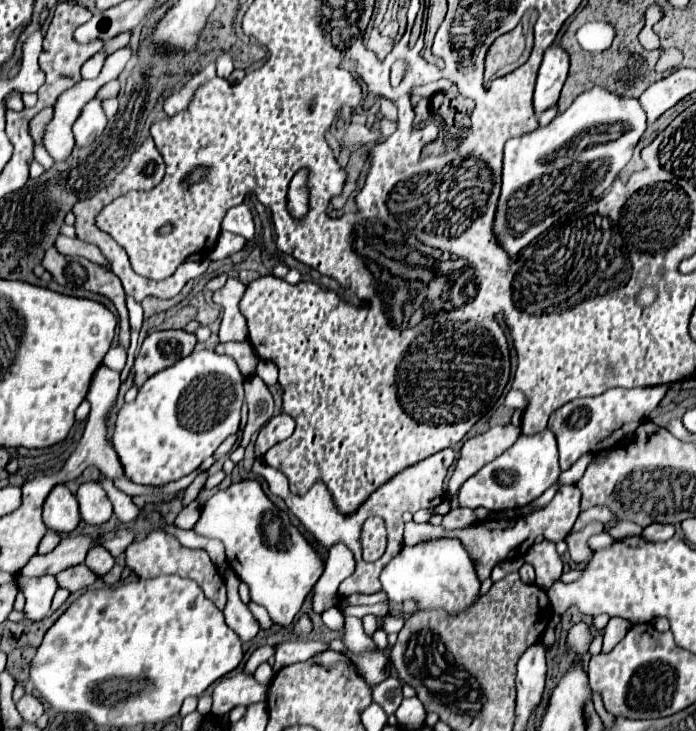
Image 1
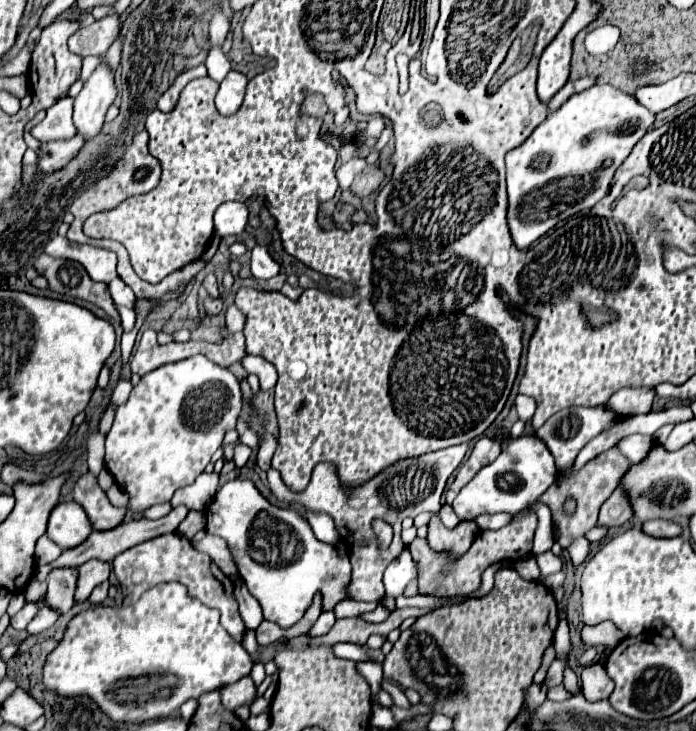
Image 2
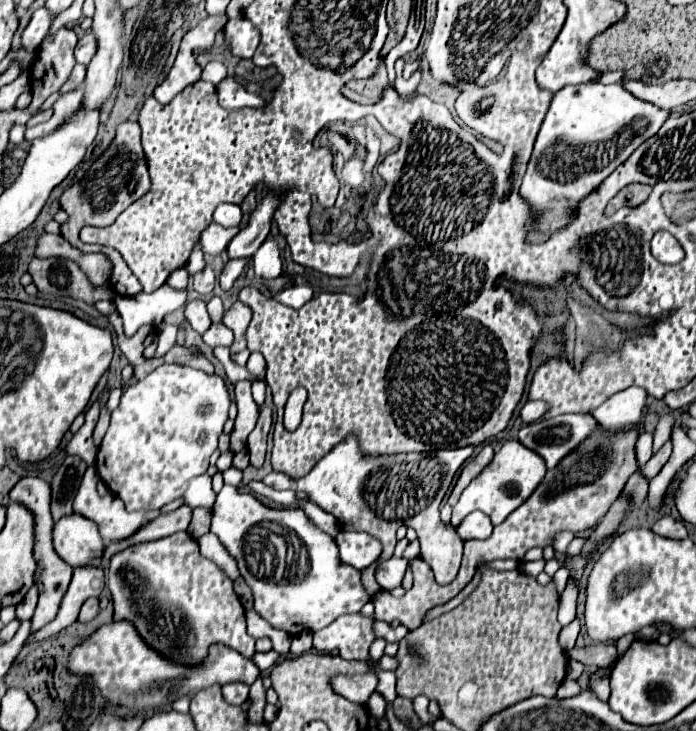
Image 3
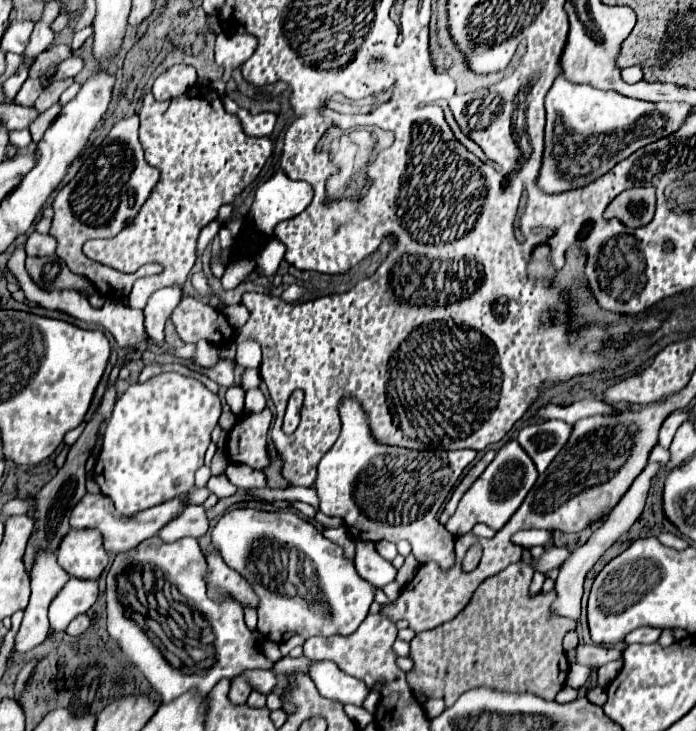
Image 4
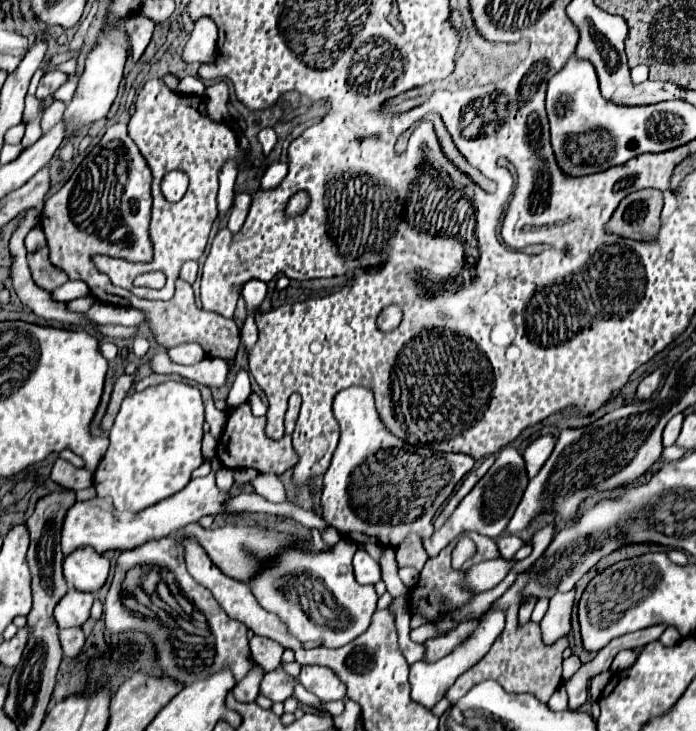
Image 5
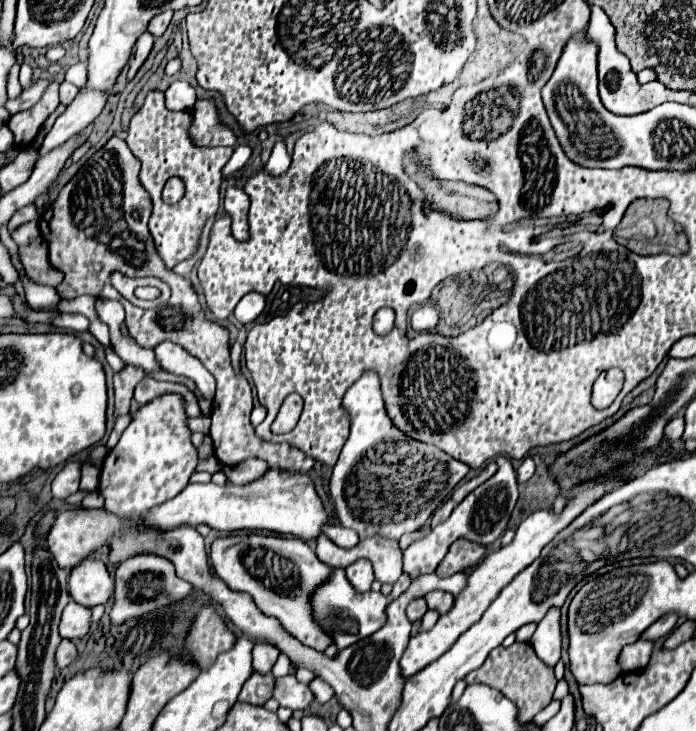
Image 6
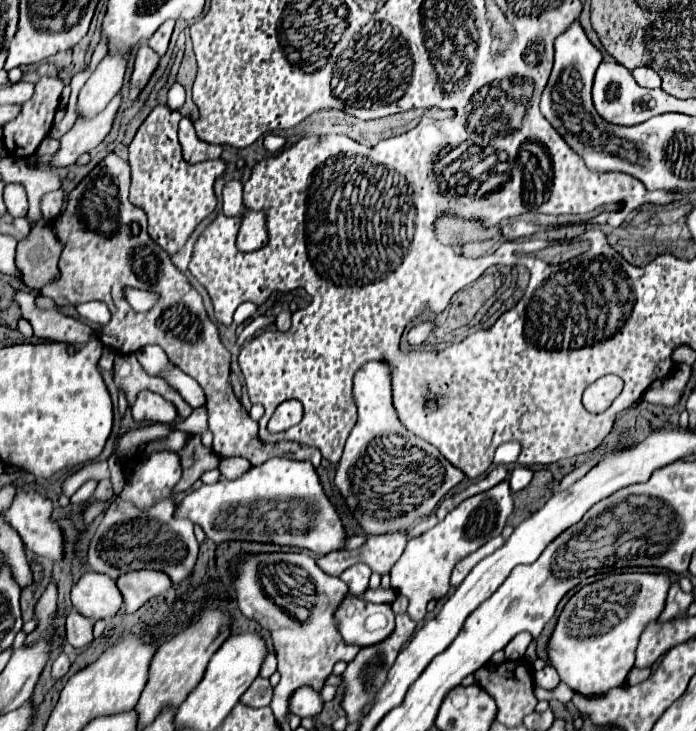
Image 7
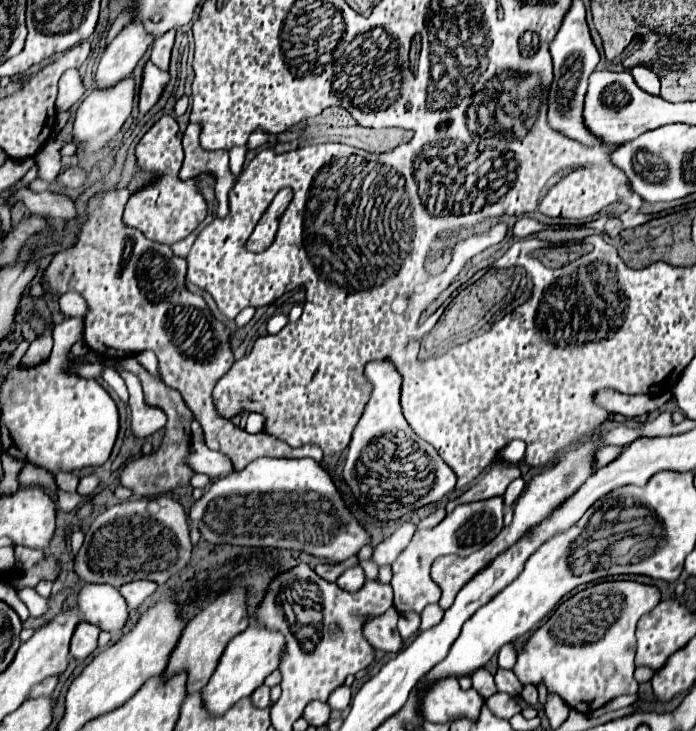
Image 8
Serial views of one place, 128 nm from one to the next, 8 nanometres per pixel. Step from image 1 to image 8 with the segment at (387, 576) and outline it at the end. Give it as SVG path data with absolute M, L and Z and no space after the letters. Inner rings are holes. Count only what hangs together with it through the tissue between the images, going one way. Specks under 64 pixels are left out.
M352 566L352 568L348 568L348 570L344 570L344 572L340 574L340 578L336 580L336 584L338 584L342 590L346 590L346 592L356 592L356 590L362 588L364 580L366 580L364 570L362 570L360 566Z

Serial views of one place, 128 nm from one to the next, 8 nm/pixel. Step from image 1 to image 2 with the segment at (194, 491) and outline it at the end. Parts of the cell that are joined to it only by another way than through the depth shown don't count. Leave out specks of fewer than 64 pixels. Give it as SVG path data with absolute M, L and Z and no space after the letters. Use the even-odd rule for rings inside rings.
M176 506L176 508L172 508L172 512L170 512L168 516L160 518L160 520L146 520L146 518L140 518L140 520L124 522L124 524L120 524L118 528L108 530L108 532L98 532L98 530L94 530L94 532L90 534L90 538L88 538L86 542L82 542L80 546L62 552L62 556L60 556L58 560L54 560L52 564L38 566L36 572L34 572L34 580L44 582L46 576L48 576L48 572L50 572L52 568L64 568L64 566L76 566L76 568L78 568L78 566L82 566L82 564L88 562L88 560L112 562L120 552L124 552L124 550L128 550L128 548L132 548L132 546L136 546L136 544L140 544L140 542L146 542L146 540L150 540L150 538L168 534L168 532L176 532L176 528L178 528L180 522L186 518L186 514L188 514L188 508L186 508L186 506Z

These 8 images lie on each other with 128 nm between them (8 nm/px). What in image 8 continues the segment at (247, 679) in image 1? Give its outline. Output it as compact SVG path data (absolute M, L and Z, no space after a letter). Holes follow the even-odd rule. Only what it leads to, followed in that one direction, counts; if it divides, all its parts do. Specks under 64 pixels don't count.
M264 684L260 688L256 688L252 694L252 702L256 708L268 708L270 706L270 688Z

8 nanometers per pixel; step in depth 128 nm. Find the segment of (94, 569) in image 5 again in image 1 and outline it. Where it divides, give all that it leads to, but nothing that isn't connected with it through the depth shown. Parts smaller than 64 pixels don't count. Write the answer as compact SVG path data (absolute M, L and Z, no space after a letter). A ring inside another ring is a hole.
M64 484L56 486L46 498L44 524L48 530L54 530L58 534L70 534L80 524L78 502Z

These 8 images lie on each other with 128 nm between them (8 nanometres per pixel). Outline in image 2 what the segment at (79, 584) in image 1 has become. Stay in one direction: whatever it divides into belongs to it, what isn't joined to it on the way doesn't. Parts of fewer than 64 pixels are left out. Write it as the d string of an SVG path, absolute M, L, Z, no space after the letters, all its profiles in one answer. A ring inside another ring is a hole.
M54 568L48 576L48 592L46 592L46 606L66 614L74 602L74 588L76 588L78 570L76 568Z

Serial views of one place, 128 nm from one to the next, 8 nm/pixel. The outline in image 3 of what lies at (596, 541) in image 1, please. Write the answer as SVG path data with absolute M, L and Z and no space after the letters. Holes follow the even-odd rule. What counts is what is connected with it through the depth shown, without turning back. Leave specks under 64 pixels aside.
M558 532L558 534L552 538L552 548L555 550L555 558L557 560L565 558L565 551L568 544L572 542L572 538L574 538L572 532ZM568 580L563 593L560 595L560 606L558 609L558 621L562 627L570 624L576 617L578 598L578 586L573 580Z

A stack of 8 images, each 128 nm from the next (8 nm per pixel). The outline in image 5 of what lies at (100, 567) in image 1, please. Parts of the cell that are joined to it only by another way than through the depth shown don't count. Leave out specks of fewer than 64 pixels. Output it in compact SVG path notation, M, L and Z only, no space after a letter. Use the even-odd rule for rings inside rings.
M74 588L68 590L68 594L58 602L58 608L54 610L58 628L74 628L82 626L90 618L94 596L88 592L78 592Z

